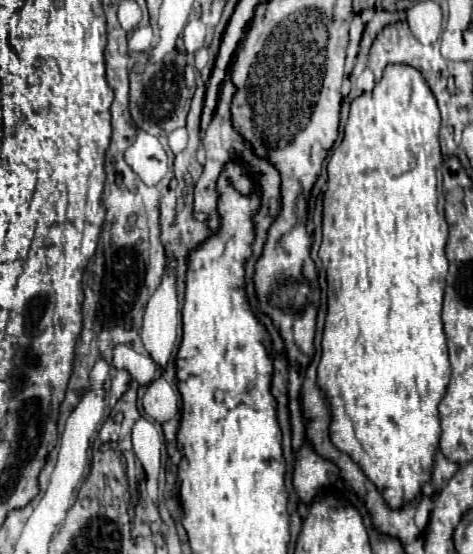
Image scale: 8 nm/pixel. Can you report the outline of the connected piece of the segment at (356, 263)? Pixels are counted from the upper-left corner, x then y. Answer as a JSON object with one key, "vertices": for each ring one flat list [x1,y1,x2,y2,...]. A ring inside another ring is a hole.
{"vertices":[[388,64,374,90,352,102,344,138,328,162,328,190,324,194,320,260,328,276,328,316,318,386,330,402,334,446,360,464,392,508,420,496,422,486,432,478,430,466,442,432,438,404,450,380,440,318,448,274,444,254,448,224,444,220,438,130,438,102,422,72,408,64]]}

